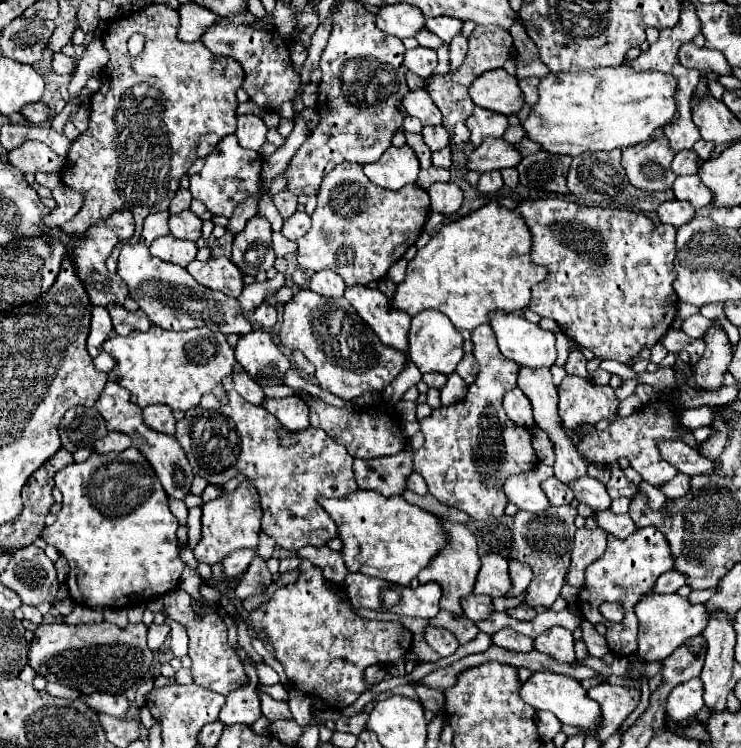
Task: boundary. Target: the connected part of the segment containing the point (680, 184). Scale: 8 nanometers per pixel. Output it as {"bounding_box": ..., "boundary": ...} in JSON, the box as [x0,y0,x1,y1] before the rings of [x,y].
{"bounding_box":[673,174,711,208],"boundary":[[[697,174],[693,176],[677,176],[673,184],[673,192],[677,200],[687,200],[693,208],[703,208],[711,202],[711,192],[703,188]]]}

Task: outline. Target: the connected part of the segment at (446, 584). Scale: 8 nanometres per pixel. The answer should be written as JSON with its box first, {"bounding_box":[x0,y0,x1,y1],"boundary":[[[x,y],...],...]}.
{"bounding_box":[419,520,481,614],"boundary":[[[441,520],[441,528],[445,532],[447,544],[445,548],[419,572],[419,582],[437,582],[443,590],[441,596],[441,608],[449,610],[453,614],[461,614],[459,608],[459,600],[465,594],[471,594],[477,572],[481,568],[481,560],[477,556],[477,540],[473,536],[473,532],[467,528],[467,524],[455,524],[451,520]]]}

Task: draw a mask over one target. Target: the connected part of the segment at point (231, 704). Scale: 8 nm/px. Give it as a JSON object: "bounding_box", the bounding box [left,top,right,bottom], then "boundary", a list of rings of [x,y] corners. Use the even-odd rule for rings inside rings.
{"bounding_box":[219,661,261,726],"boundary":[[[243,661],[243,665],[249,678],[249,686],[237,688],[235,692],[227,694],[227,702],[219,712],[219,722],[223,722],[225,726],[253,724],[257,718],[261,718],[259,696],[255,692],[255,686],[258,685],[256,670],[247,661]]]}

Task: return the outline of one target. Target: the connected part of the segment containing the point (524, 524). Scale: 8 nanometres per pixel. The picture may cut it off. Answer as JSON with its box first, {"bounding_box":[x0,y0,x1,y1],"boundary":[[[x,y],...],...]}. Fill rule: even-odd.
{"bounding_box":[511,506,577,608],"boundary":[[[549,506],[543,512],[525,512],[517,510],[513,516],[513,546],[511,546],[511,558],[525,562],[533,570],[531,584],[525,592],[523,604],[535,608],[535,606],[545,606],[549,608],[565,582],[565,574],[571,562],[571,550],[573,550],[573,534],[575,534],[575,520],[577,510],[571,506]]]}

